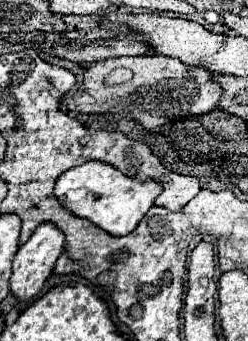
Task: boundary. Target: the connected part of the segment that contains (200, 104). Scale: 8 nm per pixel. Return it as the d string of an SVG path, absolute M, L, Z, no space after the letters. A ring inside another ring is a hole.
M146 55L146 57L114 57L106 61L92 63L84 71L84 79L76 85L76 91L68 99L68 109L76 113L122 113L130 115L138 123L142 123L144 129L154 131L156 127L170 123L172 119L182 119L188 115L202 115L218 109L218 101L222 97L222 85L214 81L214 75L208 69L202 69L202 65L182 65L182 61L174 57L162 57L162 55ZM116 69L128 69L132 73L132 79L124 83L108 85L106 77Z

